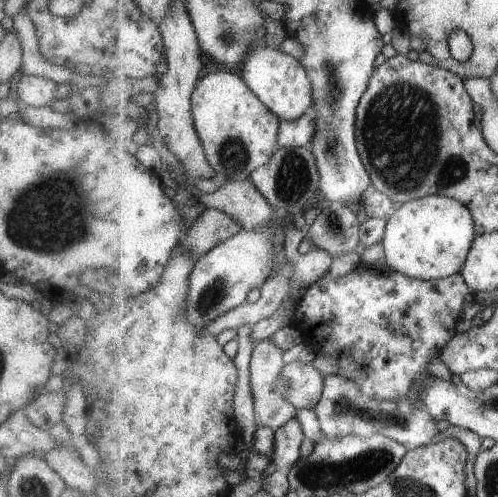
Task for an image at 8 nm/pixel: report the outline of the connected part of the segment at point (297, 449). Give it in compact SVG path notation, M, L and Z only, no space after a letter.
M297 417L275 431L275 448L269 460L277 470L292 467L301 458L301 442L305 437L303 425Z

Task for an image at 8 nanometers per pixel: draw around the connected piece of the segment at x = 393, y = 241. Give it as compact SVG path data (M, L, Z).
M445 195L415 199L398 205L388 218L382 240L385 265L411 278L440 281L464 268L476 235L472 211L460 200Z

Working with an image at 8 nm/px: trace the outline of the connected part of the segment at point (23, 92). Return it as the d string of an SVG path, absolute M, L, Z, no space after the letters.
M23 75L15 83L15 98L27 106L42 107L55 101L53 93L57 85L49 79L35 75Z

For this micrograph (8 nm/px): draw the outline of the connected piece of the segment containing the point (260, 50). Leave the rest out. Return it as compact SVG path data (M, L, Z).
M254 46L242 64L240 74L249 88L264 102L282 121L302 117L314 107L312 78L300 60L286 54L278 47Z

